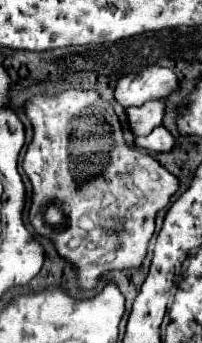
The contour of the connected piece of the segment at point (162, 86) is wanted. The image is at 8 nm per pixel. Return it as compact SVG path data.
M150 66L118 80L114 96L124 106L142 106L148 100L164 100L178 90L178 78L170 68Z

